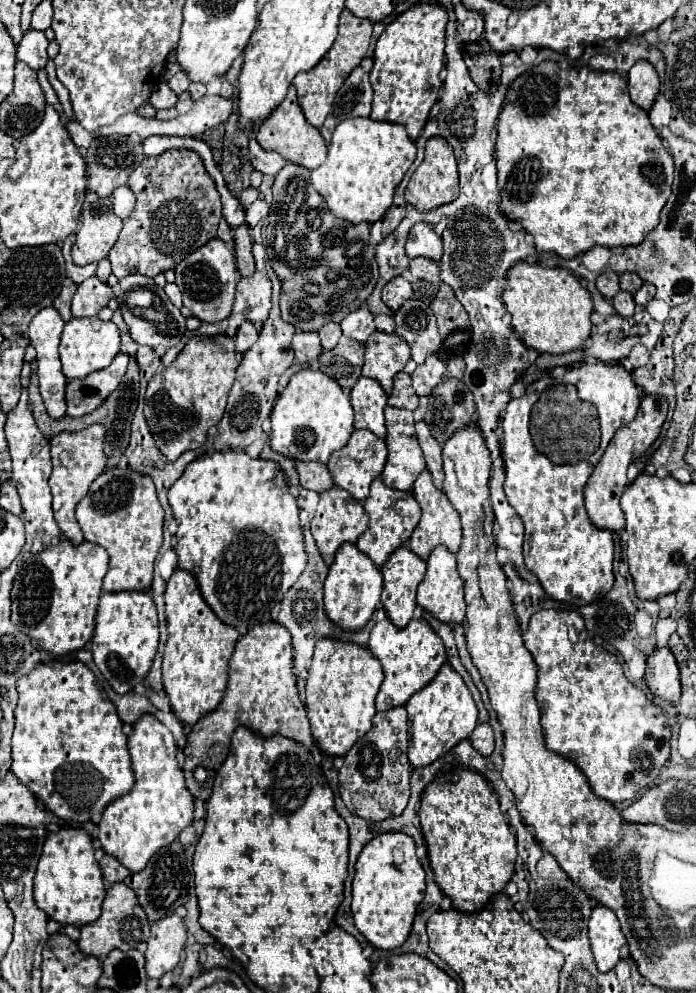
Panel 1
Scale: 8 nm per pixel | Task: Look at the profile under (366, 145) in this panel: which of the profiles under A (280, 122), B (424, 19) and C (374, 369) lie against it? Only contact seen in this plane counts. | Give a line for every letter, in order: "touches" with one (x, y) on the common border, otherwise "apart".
A: touches (323, 161)
B: touches (394, 123)
C: apart

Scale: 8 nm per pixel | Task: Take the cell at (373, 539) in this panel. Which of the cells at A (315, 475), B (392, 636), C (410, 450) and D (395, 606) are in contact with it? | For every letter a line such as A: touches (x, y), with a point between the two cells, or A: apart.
A: apart
B: apart
C: touches (393, 487)
D: touches (391, 552)

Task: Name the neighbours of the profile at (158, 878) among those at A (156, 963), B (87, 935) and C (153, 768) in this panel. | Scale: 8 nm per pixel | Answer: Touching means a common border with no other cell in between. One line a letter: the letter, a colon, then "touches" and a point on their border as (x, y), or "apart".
A: touches (163, 917)
B: touches (138, 901)
C: touches (152, 856)

